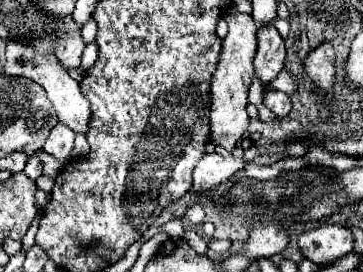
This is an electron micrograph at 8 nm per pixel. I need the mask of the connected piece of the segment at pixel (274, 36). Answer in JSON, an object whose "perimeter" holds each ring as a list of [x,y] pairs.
{"perimeter":[[[272,24],[262,26],[258,30],[258,52],[254,58],[256,78],[262,84],[268,84],[272,78],[276,78],[284,68],[284,56],[286,48],[282,46],[282,36],[278,30]]]}

